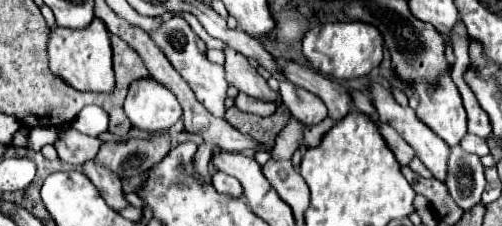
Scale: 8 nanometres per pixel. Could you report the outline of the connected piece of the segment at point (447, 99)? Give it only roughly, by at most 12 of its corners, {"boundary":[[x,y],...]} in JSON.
{"boundary":[[449,71],[415,83],[417,115],[449,147],[467,133],[461,93]]}

